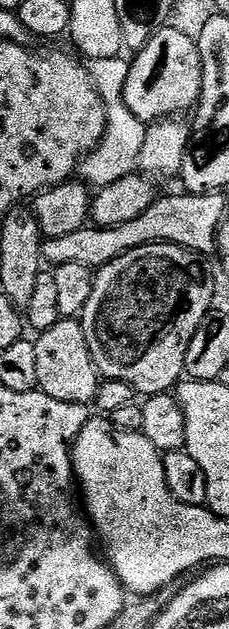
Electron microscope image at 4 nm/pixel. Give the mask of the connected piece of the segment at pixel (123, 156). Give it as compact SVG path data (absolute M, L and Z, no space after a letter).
M122 55L104 60L92 60L89 64L91 79L95 81L95 89L107 105L107 125L101 142L92 152L84 155L77 172L88 185L96 189L104 188L121 178L132 175L139 166L141 145L145 142L147 125L139 120L137 114L133 114L133 110L129 110L129 106L125 106L123 101L123 87L129 78L130 69L130 63Z

